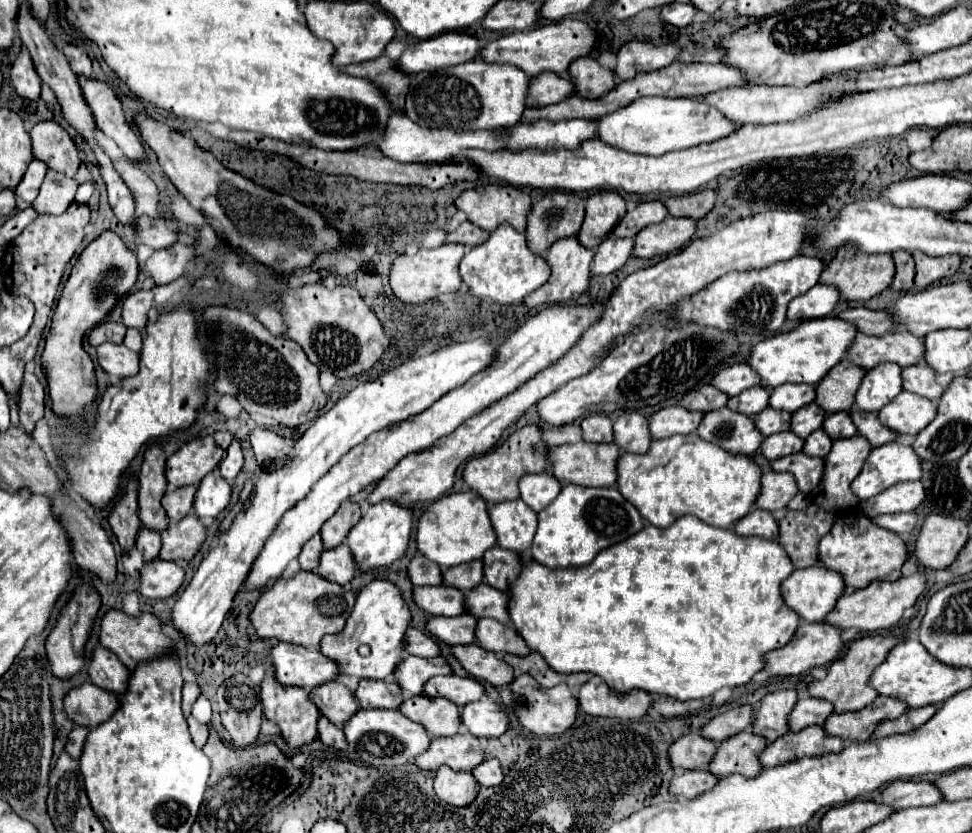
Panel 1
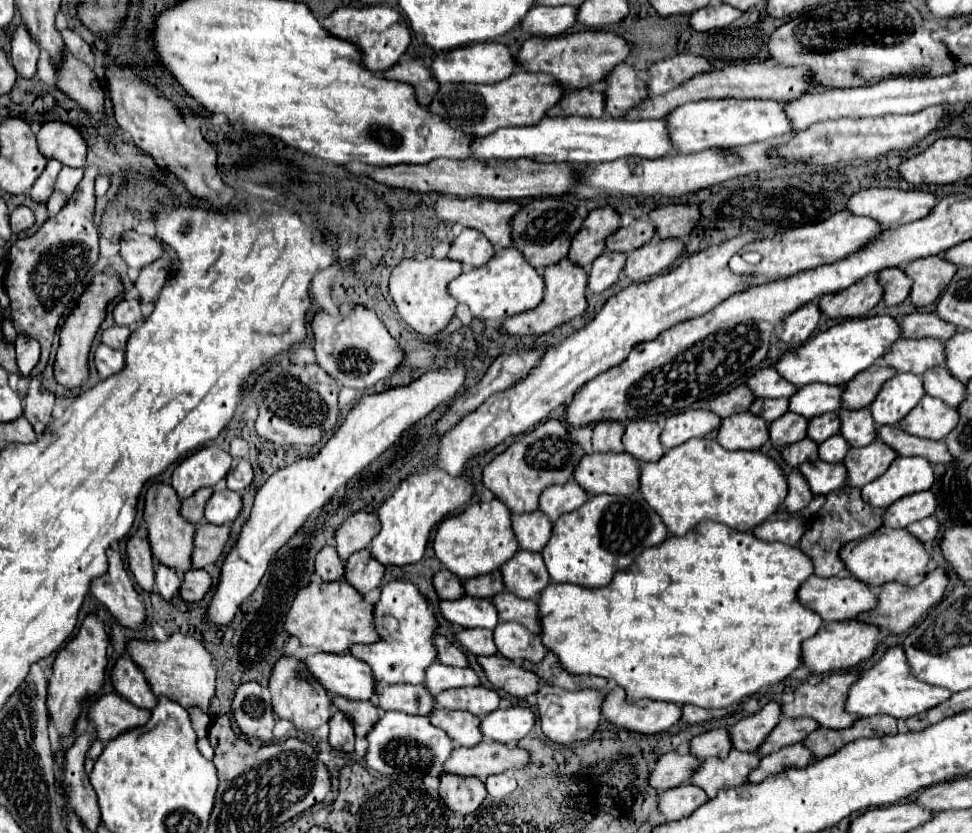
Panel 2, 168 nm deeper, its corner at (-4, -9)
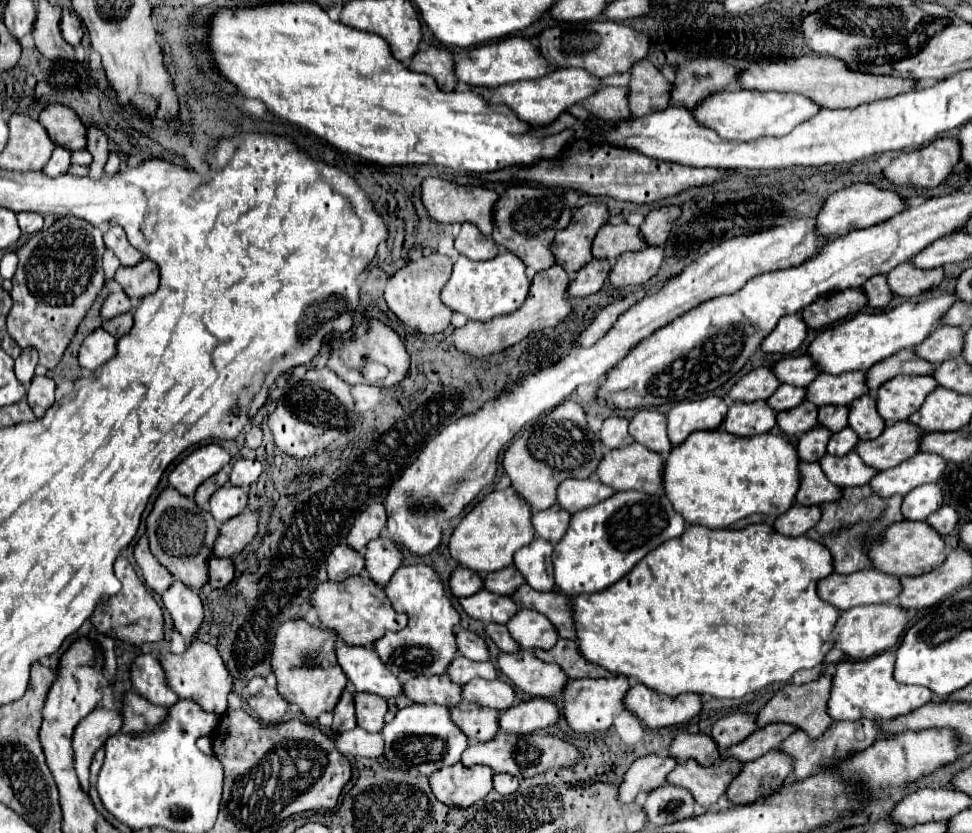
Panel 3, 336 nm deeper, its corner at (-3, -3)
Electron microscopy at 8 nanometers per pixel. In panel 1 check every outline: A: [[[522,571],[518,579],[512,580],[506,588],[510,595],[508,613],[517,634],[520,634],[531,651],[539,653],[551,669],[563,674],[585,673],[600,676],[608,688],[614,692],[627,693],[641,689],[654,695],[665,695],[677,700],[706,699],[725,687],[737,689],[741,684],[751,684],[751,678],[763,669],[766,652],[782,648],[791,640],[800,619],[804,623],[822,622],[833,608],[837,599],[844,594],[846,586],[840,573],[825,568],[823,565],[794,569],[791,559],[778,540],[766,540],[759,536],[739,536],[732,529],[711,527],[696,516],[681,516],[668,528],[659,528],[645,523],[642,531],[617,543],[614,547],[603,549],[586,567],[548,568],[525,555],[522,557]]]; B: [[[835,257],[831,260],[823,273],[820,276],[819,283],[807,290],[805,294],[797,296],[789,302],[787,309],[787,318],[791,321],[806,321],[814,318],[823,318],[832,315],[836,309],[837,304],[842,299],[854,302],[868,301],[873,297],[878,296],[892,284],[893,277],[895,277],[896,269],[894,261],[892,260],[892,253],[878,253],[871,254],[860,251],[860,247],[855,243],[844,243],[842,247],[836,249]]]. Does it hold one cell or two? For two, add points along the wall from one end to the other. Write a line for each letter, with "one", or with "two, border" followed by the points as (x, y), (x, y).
A: two, border (793, 568), (780, 584), (779, 590), (782, 601), (800, 618)
B: two, border (819, 283), (829, 283), (835, 286), (842, 298)

